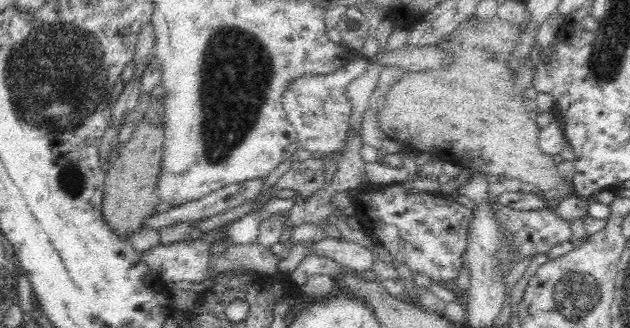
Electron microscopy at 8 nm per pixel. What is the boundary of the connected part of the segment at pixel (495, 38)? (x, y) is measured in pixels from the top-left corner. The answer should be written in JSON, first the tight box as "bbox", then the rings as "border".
{"bbox":[378,16,573,206],"border":[[[497,16],[496,18],[492,18],[492,20],[488,20],[488,22],[477,22],[474,18],[464,20],[464,22],[462,22],[456,30],[453,30],[449,35],[442,38],[442,40],[436,42],[436,45],[442,47],[442,49],[450,51],[450,53],[455,56],[453,64],[450,64],[445,68],[428,70],[422,74],[406,74],[406,76],[404,76],[392,88],[384,108],[382,108],[382,110],[380,110],[380,114],[378,114],[380,129],[387,135],[388,139],[402,141],[406,148],[410,148],[411,150],[419,153],[430,152],[442,162],[448,161],[451,164],[457,165],[459,168],[466,167],[474,171],[484,171],[489,175],[495,175],[499,178],[504,177],[521,180],[525,186],[532,186],[538,195],[550,204],[556,206],[562,201],[566,201],[569,197],[573,197],[573,182],[566,181],[566,179],[562,177],[562,173],[560,173],[560,169],[558,169],[558,163],[556,163],[556,160],[554,160],[552,155],[546,154],[544,150],[540,148],[540,128],[536,122],[529,117],[529,109],[532,105],[527,103],[523,94],[524,90],[526,90],[530,84],[533,84],[535,70],[532,70],[530,58],[528,58],[529,62],[525,65],[525,68],[522,71],[519,71],[516,75],[512,75],[512,73],[510,73],[510,69],[508,69],[508,59],[510,59],[510,54],[512,54],[511,50],[514,43],[518,40],[519,29],[520,27],[512,26],[511,24],[500,20]]]}

